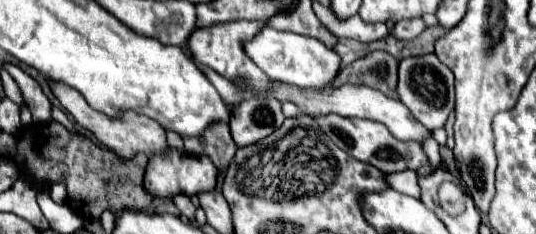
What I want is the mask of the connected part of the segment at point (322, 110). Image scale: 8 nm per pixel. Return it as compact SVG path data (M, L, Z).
M274 83L270 95L274 95L278 101L292 101L300 107L302 113L306 115L326 115L326 113L338 113L344 117L360 117L360 119L370 119L370 121L378 121L382 125L388 127L388 131L398 139L398 141L416 141L416 143L424 143L428 137L432 137L432 131L428 131L422 123L418 123L412 113L408 111L408 107L404 107L404 103L396 101L396 99L388 99L386 95L380 95L380 91L372 91L368 87L340 87L336 91L332 91L332 87L324 87L324 89L298 89L292 85L284 85L284 83Z

